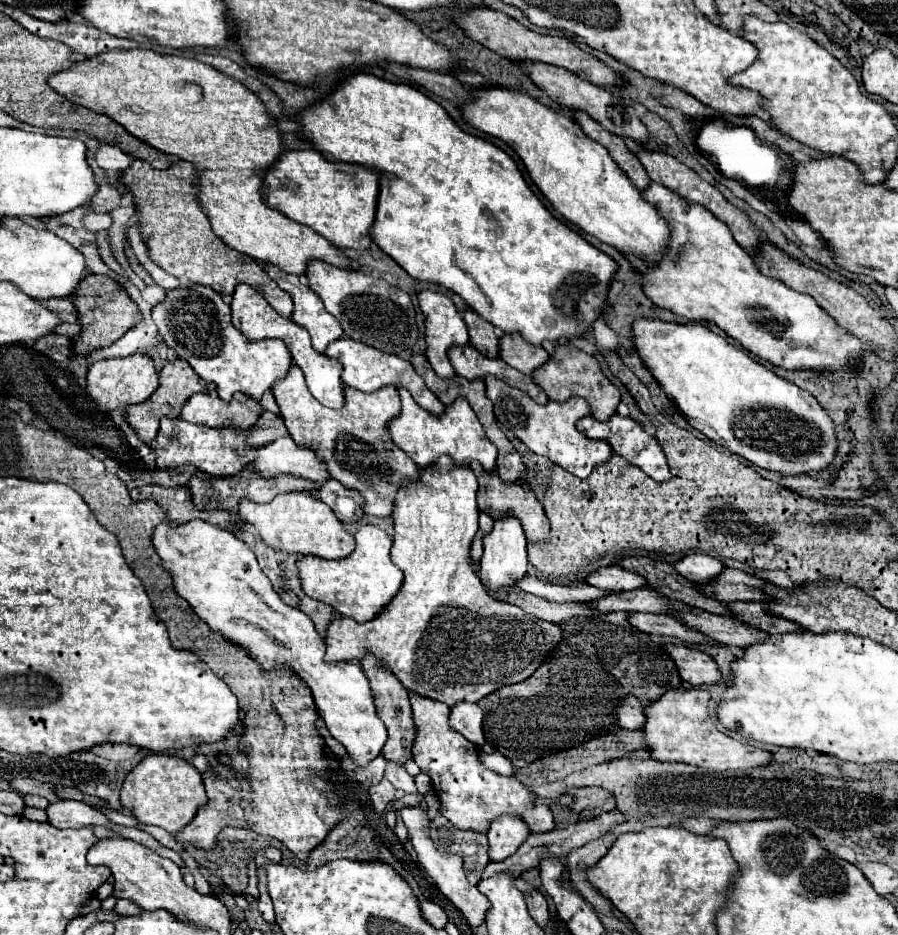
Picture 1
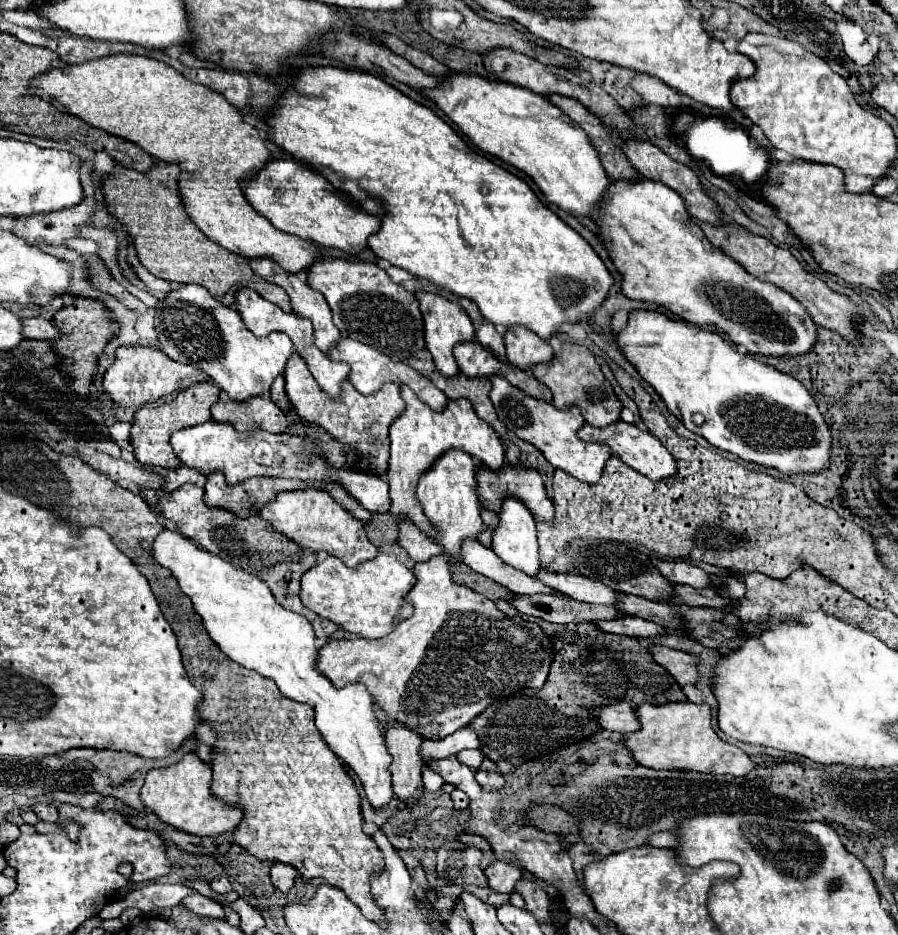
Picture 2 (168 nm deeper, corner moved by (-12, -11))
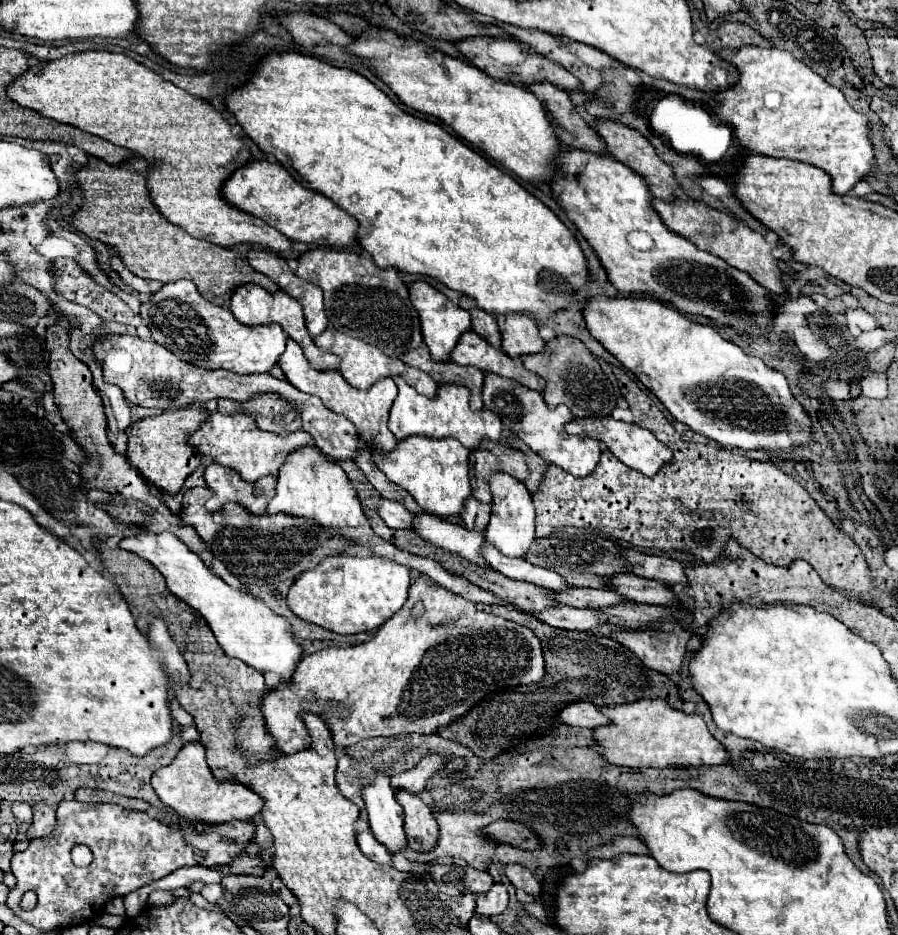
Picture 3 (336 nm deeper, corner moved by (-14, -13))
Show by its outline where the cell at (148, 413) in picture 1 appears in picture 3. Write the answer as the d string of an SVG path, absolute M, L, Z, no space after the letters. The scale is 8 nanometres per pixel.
M177 409L177 411L165 411L161 415L153 415L147 419L141 419L125 429L129 441L127 441L127 461L157 489L177 495L185 483L185 479L199 467L201 455L187 443L187 427L189 433L197 429L205 419L209 411L203 409Z

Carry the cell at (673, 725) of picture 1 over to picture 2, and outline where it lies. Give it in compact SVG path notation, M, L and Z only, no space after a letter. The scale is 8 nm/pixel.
M669 703L669 705L639 705L637 717L641 729L625 735L625 745L633 751L633 759L649 769L677 769L677 771L701 771L713 775L745 775L755 769L755 761L739 747L725 743L711 727L709 705Z

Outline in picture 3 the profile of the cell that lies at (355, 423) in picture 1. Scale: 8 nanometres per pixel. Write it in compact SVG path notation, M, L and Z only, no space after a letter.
M287 337L287 349L285 353L281 355L279 359L279 367L283 369L287 381L297 387L299 391L303 393L309 393L309 395L317 395L323 405L335 413L341 413L341 415L347 415L349 421L355 423L359 435L361 435L361 441L363 443L369 443L369 445L377 445L381 451L391 451L395 449L397 445L397 439L395 435L389 431L387 427L387 421L389 421L389 409L397 397L397 385L393 383L391 377L385 377L385 379L379 379L377 383L373 383L369 389L355 389L351 387L339 371L317 371L317 369L311 369L305 355L303 355L303 349L291 339Z

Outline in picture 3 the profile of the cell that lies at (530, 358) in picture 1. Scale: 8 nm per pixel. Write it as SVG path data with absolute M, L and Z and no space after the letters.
M499 315L497 325L503 337L503 351L517 359L527 353L545 349L545 341L539 337L537 323L527 315Z

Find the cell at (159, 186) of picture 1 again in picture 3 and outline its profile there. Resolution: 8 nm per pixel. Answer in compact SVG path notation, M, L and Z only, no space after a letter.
M89 157L87 165L75 175L79 189L83 191L83 203L81 209L71 215L71 225L91 239L117 247L121 261L137 277L161 283L191 279L207 301L221 307L229 307L233 291L243 283L257 283L269 293L277 291L277 285L263 273L255 271L237 251L199 241L187 231L171 225L153 207L145 187L145 173L147 163L141 157L131 157L119 165L109 165Z

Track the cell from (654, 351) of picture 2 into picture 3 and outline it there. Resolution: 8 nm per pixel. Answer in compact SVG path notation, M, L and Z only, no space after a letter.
M591 297L583 305L583 319L589 333L621 361L681 423L693 431L715 439L721 447L741 449L793 449L811 441L811 421L801 403L791 395L783 373L767 367L759 357L751 357L731 341L725 341L713 327L689 321L675 307L653 297Z

